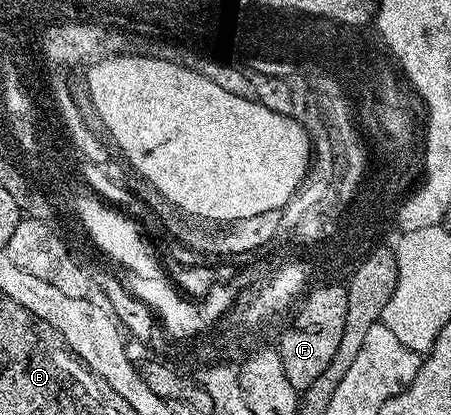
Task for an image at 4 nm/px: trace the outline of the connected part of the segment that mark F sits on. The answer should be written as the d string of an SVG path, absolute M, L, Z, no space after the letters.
M320 283L303 298L301 307L291 318L296 329L287 326L280 337L278 352L282 359L282 367L286 371L286 379L290 379L297 391L303 391L330 367L330 359L338 351L338 343L342 340L342 331L346 328L346 295L347 288L340 283Z

